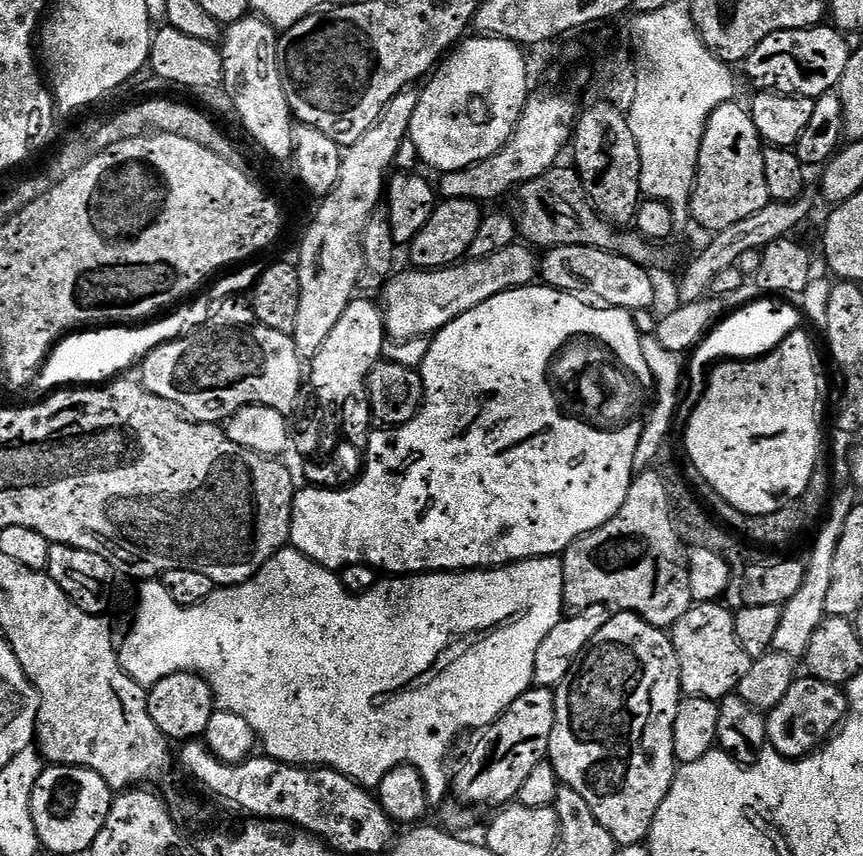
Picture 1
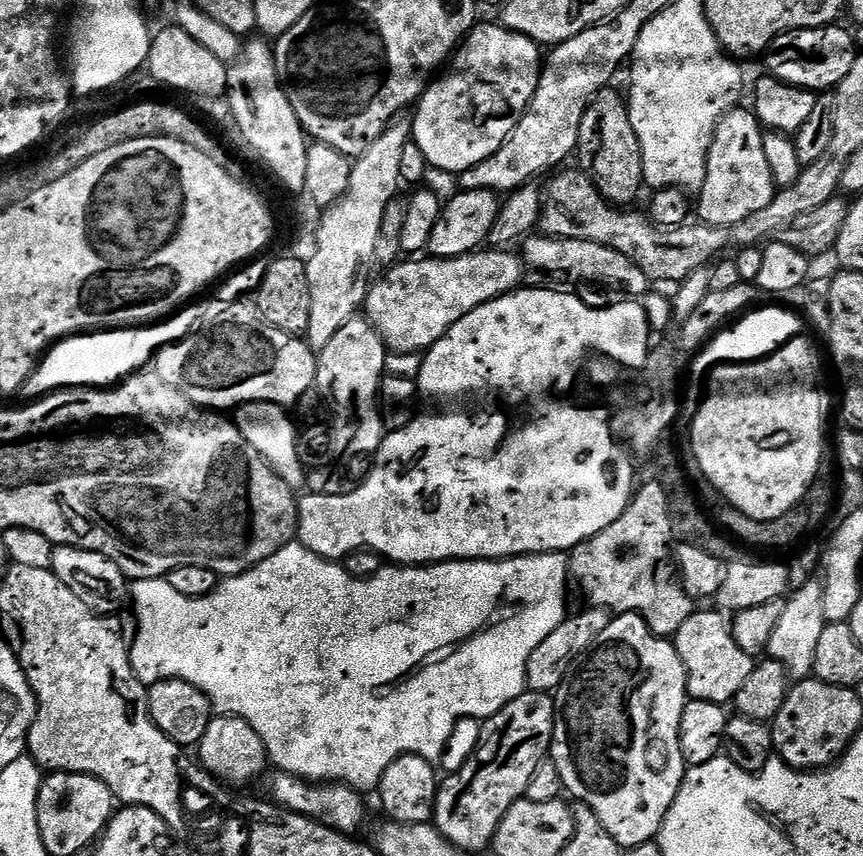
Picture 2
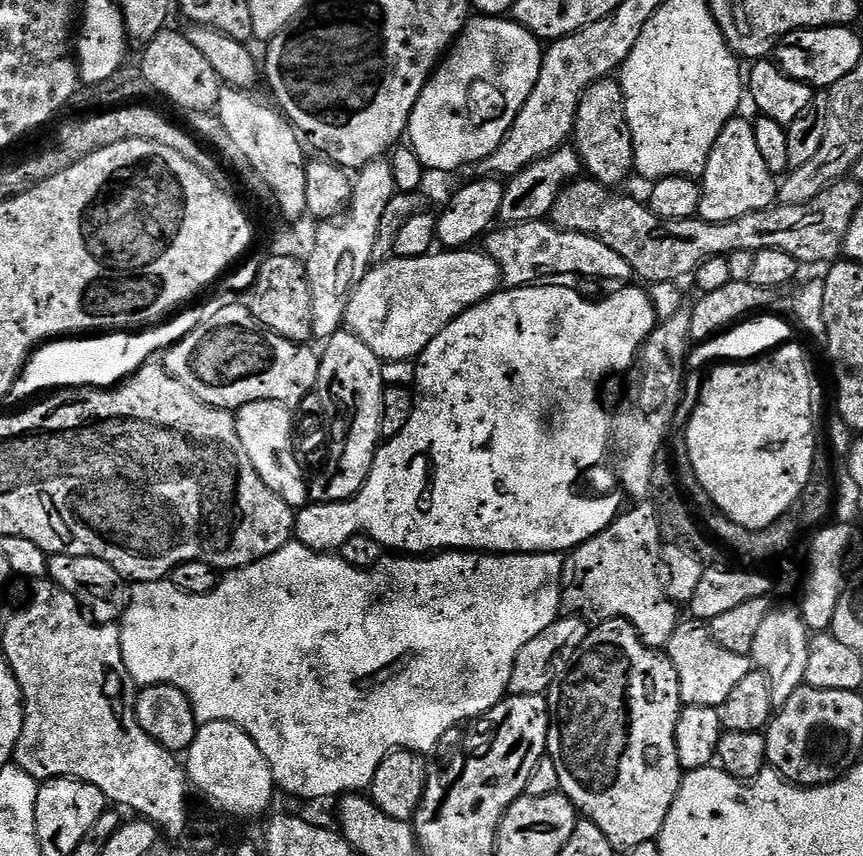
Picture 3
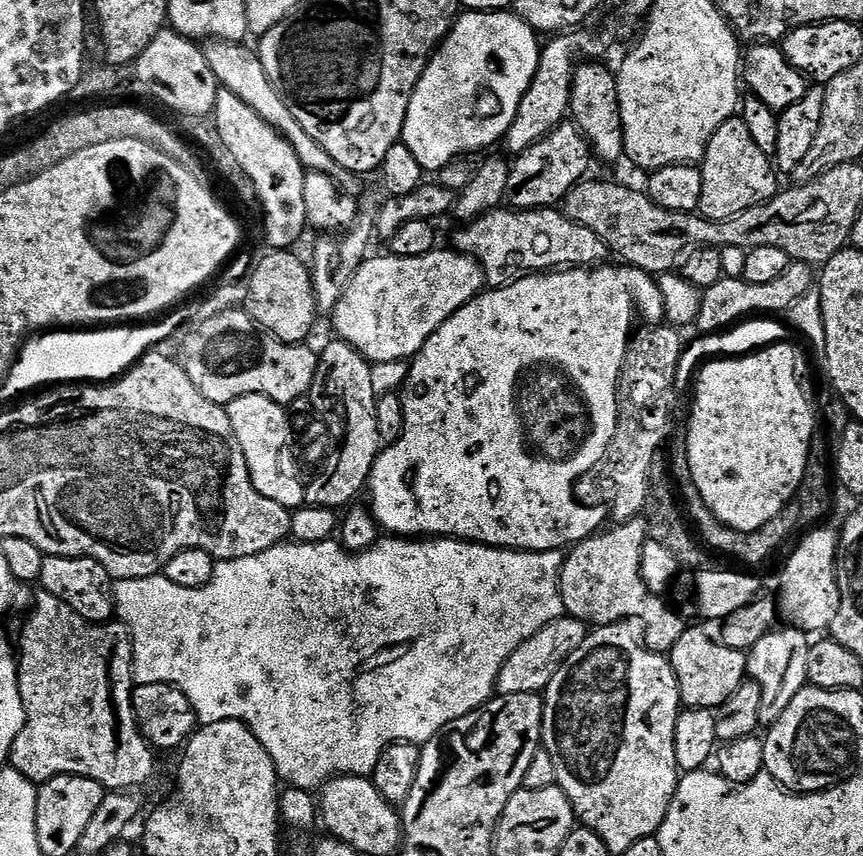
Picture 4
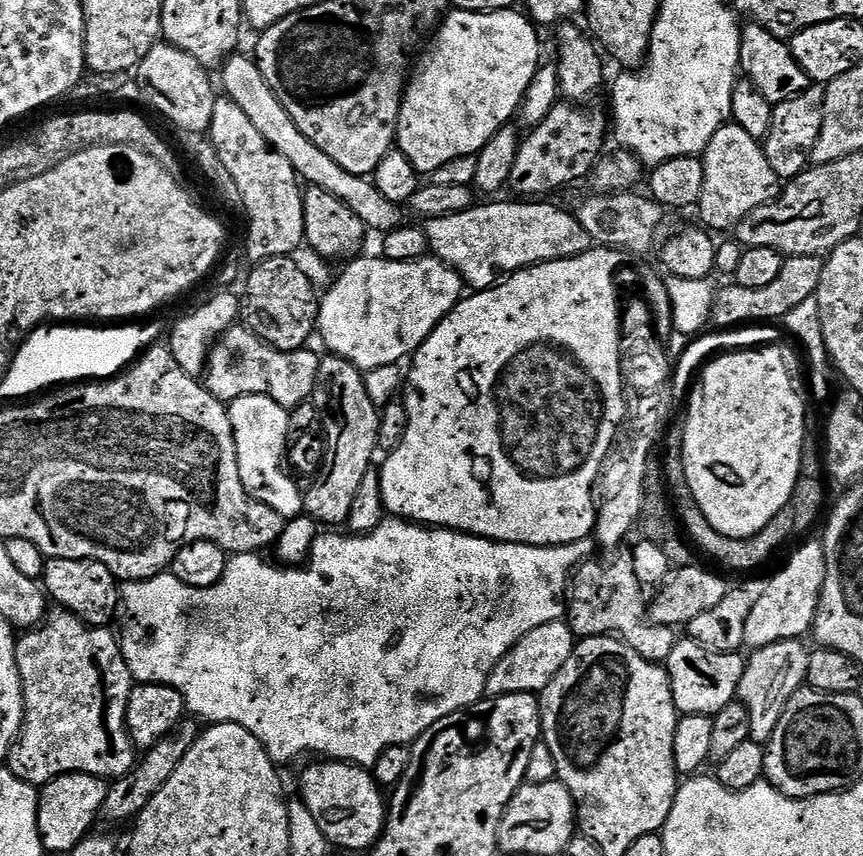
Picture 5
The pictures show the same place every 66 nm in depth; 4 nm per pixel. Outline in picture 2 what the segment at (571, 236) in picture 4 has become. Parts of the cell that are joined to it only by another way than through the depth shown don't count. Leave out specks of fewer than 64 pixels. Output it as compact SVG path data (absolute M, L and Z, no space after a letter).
M532 234L523 241L522 263L525 269L541 272L552 280L569 280L572 284L613 284L624 291L628 298L640 298L649 291L650 281L626 254L618 254L618 250L610 250L610 246L602 246L598 242L585 240L562 240L559 236Z

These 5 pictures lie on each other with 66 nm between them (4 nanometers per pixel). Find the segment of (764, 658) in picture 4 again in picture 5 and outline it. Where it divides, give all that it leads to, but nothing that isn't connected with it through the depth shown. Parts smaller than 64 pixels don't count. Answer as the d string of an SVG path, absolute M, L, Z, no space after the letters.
M783 640L765 648L755 649L751 653L752 657L747 657L738 696L748 707L751 739L762 745L767 745L774 730L778 730L778 722L782 722L782 714L790 698L794 698L794 694L805 687L808 678L809 649L803 648L802 645L800 640Z

